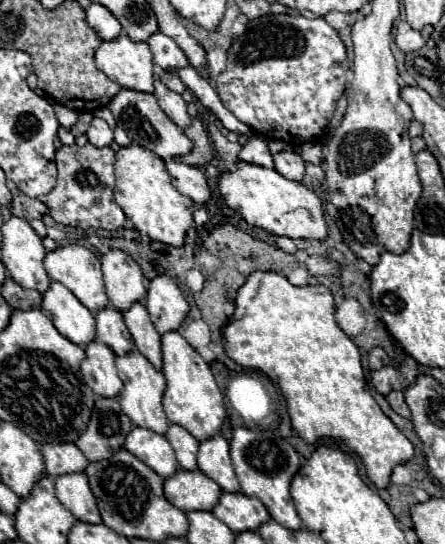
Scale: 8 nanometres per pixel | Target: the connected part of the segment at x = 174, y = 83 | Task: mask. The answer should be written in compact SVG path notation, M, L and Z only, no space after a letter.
M161 71L159 75L161 75L163 85L167 85L171 91L175 91L175 93L183 93L183 91L187 89L187 87L185 87L185 83L179 79L179 75L177 75L177 73L167 73L167 71Z

